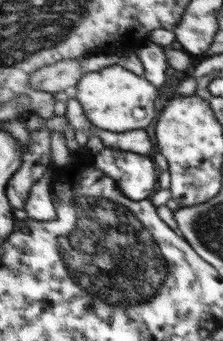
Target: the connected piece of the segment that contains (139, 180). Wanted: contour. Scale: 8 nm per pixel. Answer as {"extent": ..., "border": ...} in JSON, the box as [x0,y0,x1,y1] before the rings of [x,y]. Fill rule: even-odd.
{"extent":[96,148,158,201],"border":[[[104,148],[96,156],[96,168],[118,182],[123,194],[136,201],[152,199],[158,188],[158,166],[142,152]]]}

